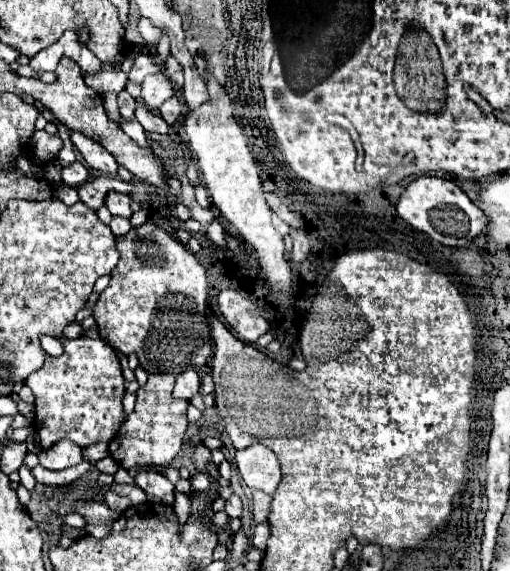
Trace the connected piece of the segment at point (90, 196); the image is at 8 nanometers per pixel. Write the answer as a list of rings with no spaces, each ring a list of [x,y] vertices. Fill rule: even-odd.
[[[100,175],[100,177],[90,177],[90,181],[86,181],[86,185],[78,185],[76,191],[80,193],[82,203],[86,203],[90,209],[98,209],[104,203],[108,191],[130,193],[132,185],[110,175]]]

